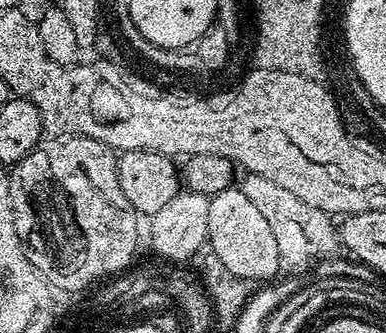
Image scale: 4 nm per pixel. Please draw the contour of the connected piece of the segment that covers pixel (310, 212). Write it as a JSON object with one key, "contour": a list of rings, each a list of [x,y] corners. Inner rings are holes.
{"contour":[[[248,172],[245,177],[242,183],[239,183],[241,193],[251,200],[251,203],[258,208],[259,215],[262,215],[267,222],[267,227],[270,228],[279,249],[279,258],[286,268],[303,267],[306,264],[307,267],[310,263],[328,258],[336,252],[337,235],[334,230],[332,232],[329,229],[330,214],[304,203],[291,191],[284,190],[265,176]]]}

